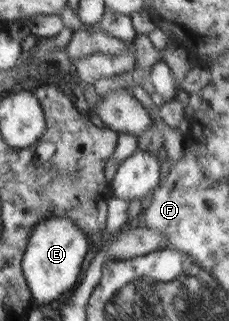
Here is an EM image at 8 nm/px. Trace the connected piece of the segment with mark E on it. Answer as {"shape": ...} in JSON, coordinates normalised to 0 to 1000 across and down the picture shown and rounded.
{"shape":[[[218,673],[157,698],[122,738],[122,763],[87,816],[144,931],[166,944],[223,944],[266,935],[279,916],[306,916],[349,872],[341,857],[376,791],[380,729],[306,676]]]}

